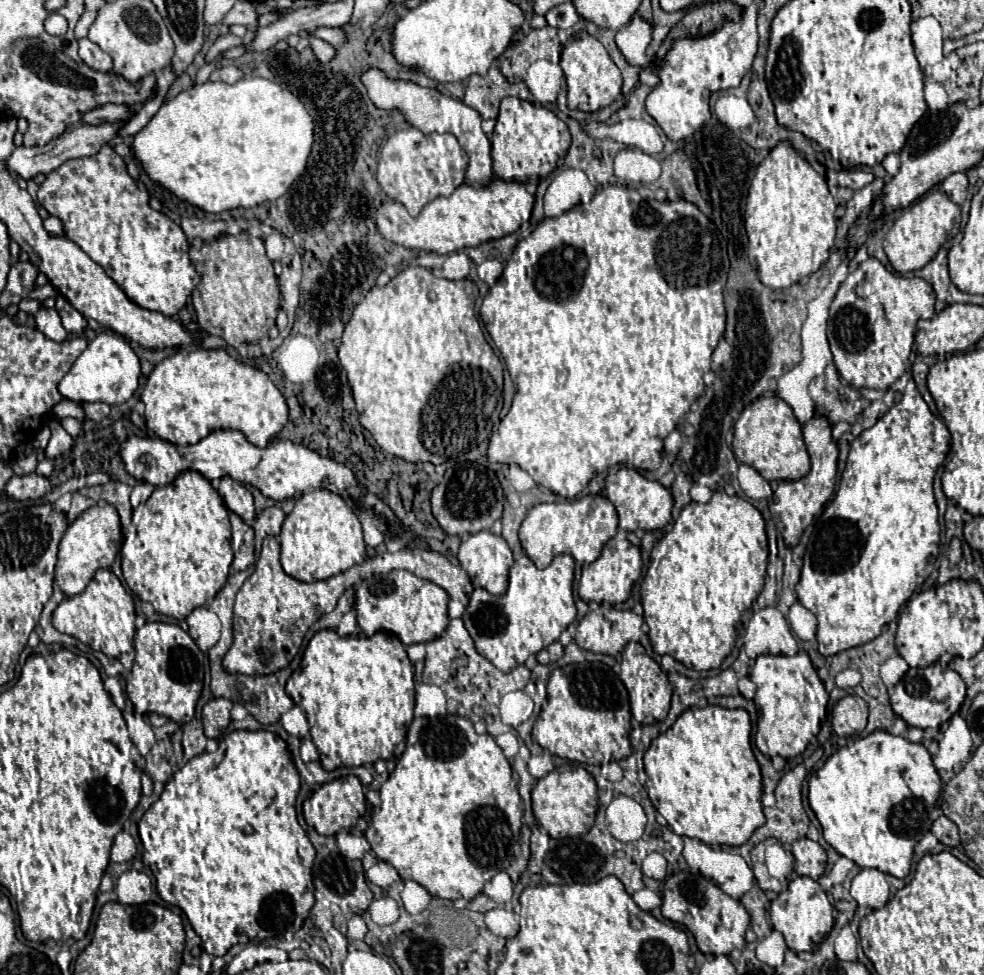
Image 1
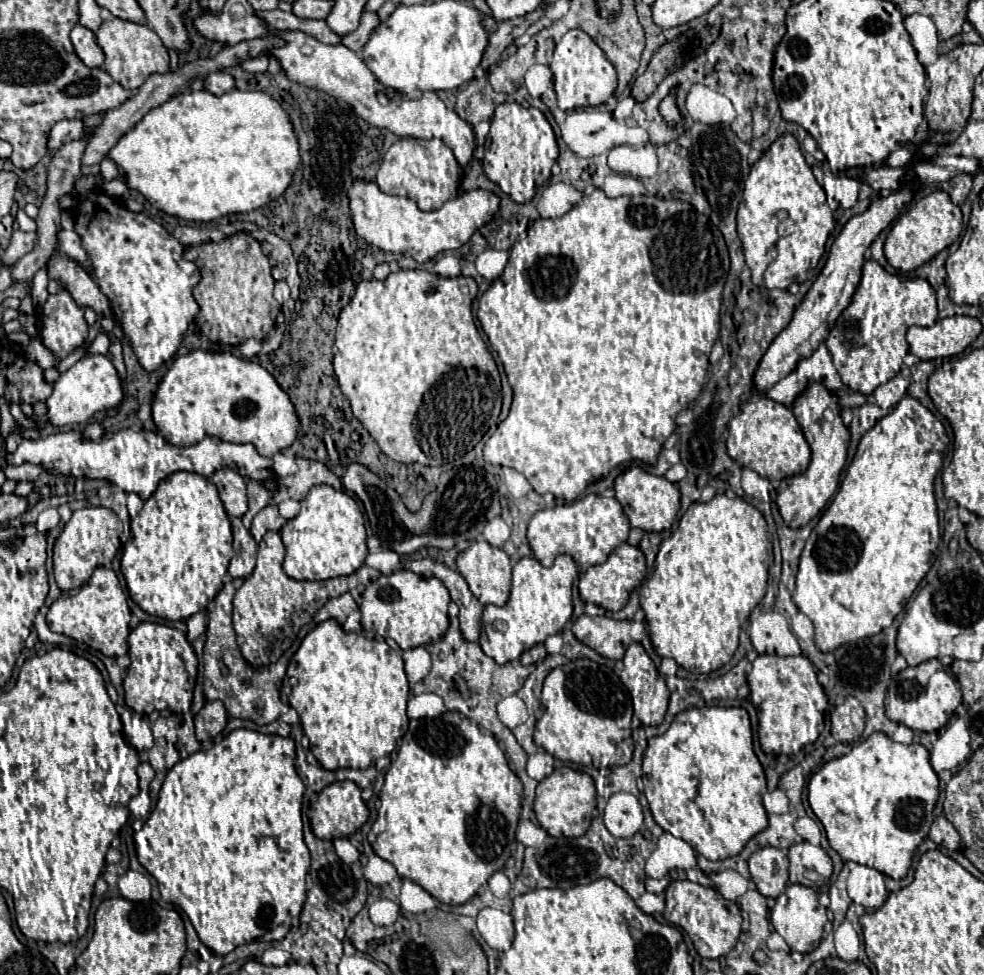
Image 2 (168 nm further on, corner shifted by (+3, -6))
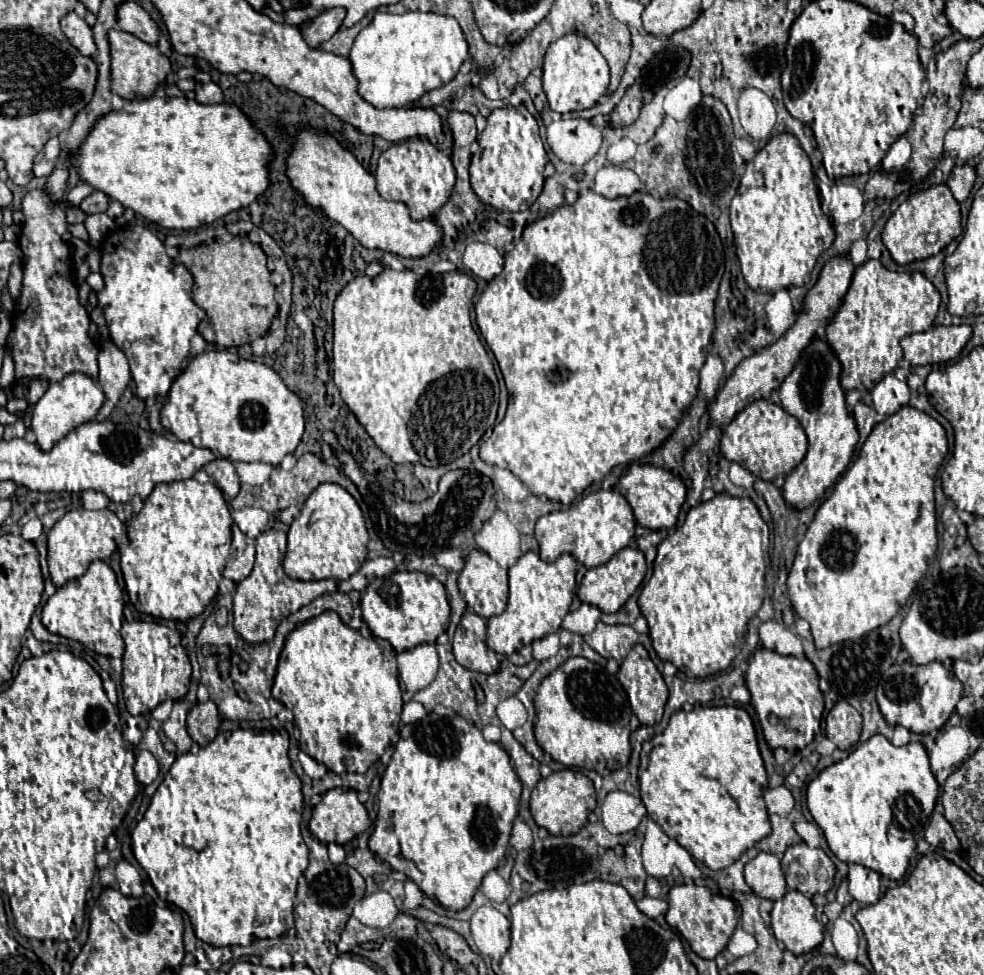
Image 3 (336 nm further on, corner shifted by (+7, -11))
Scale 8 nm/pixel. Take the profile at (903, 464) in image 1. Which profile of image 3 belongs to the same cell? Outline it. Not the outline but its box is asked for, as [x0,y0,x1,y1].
[787,405,947,649]

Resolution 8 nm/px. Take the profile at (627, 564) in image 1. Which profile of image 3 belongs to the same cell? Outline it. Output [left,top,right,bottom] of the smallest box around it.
[579,547,647,613]

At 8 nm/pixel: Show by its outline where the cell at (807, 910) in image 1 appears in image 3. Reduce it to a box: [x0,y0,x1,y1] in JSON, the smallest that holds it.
[771,889,825,955]

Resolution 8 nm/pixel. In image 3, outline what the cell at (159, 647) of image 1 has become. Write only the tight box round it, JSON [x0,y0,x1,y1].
[121,621,191,715]

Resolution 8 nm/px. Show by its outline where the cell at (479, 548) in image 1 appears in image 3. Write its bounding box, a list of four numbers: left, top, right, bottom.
[459,551,507,619]

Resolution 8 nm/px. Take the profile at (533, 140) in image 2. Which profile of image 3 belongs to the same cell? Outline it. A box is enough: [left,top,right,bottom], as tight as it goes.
[469,105,547,211]

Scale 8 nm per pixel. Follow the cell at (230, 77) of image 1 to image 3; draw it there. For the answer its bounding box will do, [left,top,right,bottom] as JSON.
[195,83,223,103]

